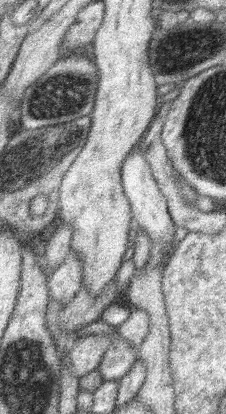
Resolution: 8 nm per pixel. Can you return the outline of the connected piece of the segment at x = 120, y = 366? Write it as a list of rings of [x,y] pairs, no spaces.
[[[93,322],[89,326],[77,328],[75,332],[71,332],[73,340],[81,338],[85,334],[97,334],[97,336],[111,336],[111,344],[101,360],[101,364],[97,366],[99,376],[103,382],[119,382],[135,364],[137,360],[137,350],[131,348],[131,344],[127,344],[119,334],[117,328],[105,324],[105,322]]]

